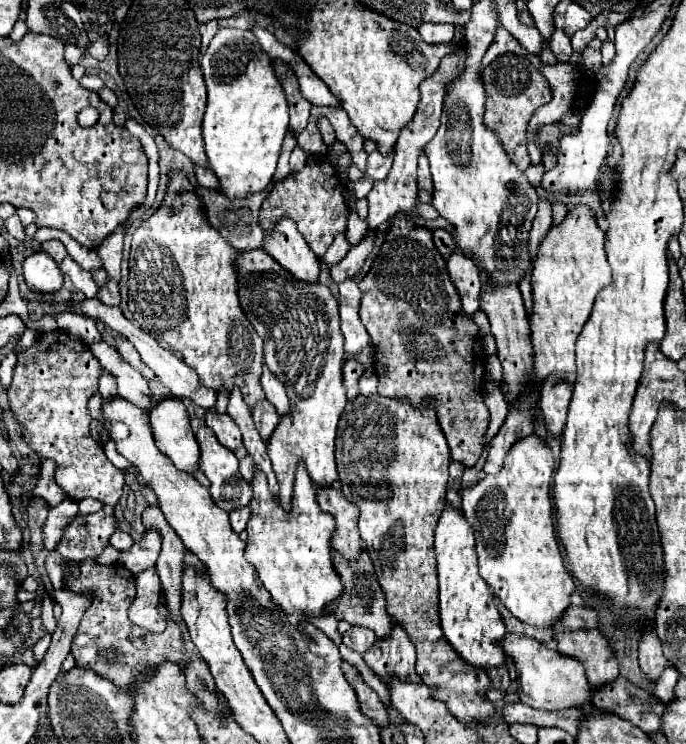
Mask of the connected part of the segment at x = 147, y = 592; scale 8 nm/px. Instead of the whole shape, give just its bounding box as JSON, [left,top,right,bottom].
[129,568,167,632]

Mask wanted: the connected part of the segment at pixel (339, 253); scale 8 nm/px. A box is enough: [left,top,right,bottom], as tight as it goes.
[321,232,351,266]

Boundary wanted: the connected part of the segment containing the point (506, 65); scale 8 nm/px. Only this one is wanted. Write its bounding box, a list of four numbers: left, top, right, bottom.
[483,54,551,170]

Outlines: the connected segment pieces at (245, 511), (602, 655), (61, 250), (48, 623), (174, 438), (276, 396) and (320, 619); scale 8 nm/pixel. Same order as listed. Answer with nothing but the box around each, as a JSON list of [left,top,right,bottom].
[[229,506,251,534],[553,628,619,690],[41,240,67,264],[41,594,57,632],[149,398,201,476],[261,364,289,416],[309,616,341,644]]

